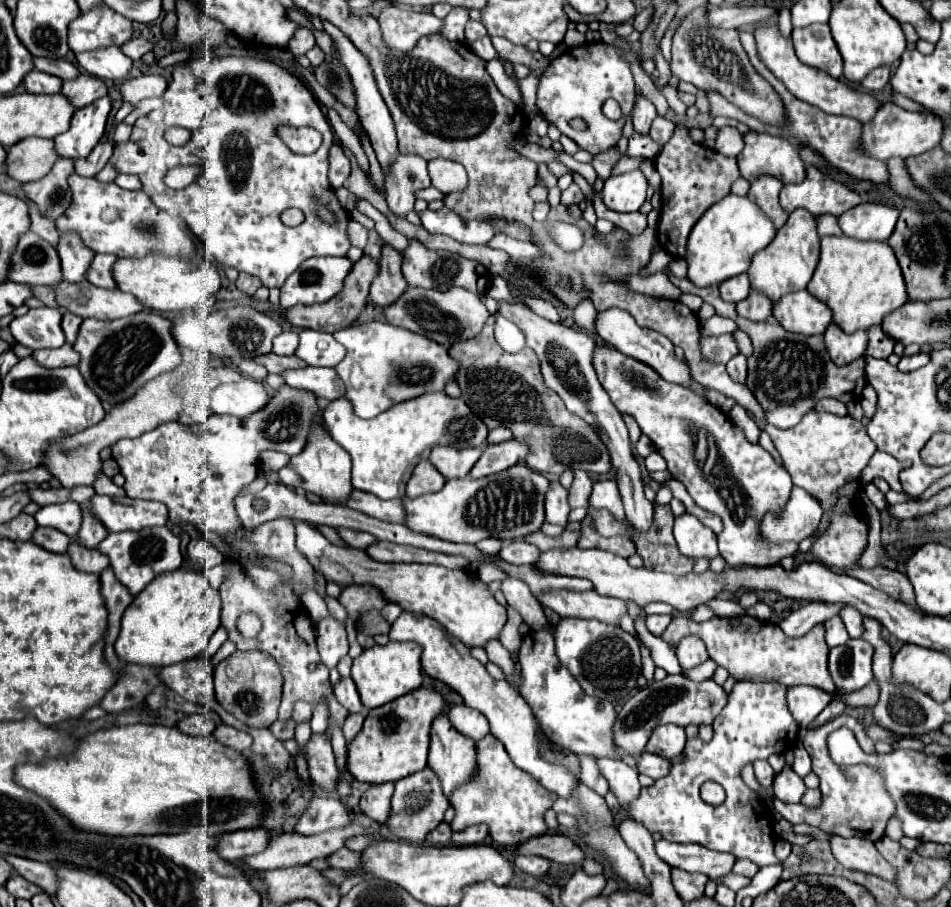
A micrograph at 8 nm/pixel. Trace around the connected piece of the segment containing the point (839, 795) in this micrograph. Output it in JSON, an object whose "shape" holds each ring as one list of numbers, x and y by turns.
{"shape":[[839,715,839,717,831,719,829,723,825,723,823,727,817,727,817,729,801,729,799,739,803,741,805,749,809,751,809,755,813,759,813,771,821,779,821,787,819,787,821,789,821,803,817,807,809,809,801,802,797,804,785,803,775,799,775,809,793,825,795,823,807,823,807,825,817,827,817,829,827,831,827,833,833,831,841,837,861,837,861,839,877,841,885,835,885,825,893,817,893,811,895,811,893,799,889,799,889,793,885,791,885,783,881,783,881,773,877,769,873,769,865,763,845,765,845,767,833,763,833,759,829,757,827,737,829,737,829,733,833,733,839,727,851,729,865,753,877,753,875,741,869,739,863,725,849,715]]}

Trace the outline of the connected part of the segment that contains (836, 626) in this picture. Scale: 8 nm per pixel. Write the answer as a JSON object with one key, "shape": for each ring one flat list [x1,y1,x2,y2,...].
{"shape":[[833,617,829,621,825,621,825,627,827,627,827,645,829,647,837,647,837,645,843,645,849,635,847,635,847,629,845,629,845,623,839,619,839,617]]}

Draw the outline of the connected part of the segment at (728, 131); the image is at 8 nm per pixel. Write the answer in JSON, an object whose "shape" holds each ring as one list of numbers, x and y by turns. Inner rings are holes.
{"shape":[[723,127,719,137,717,137,715,149,723,155,733,155,735,157,743,151,743,135,733,127]]}

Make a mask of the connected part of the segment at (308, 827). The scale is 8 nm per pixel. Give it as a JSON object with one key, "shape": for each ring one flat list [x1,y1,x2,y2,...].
{"shape":[[313,797,311,805,299,819,295,831,301,835,315,835,323,833,327,829,337,829,349,825,349,809,339,799,325,799,325,797]]}

